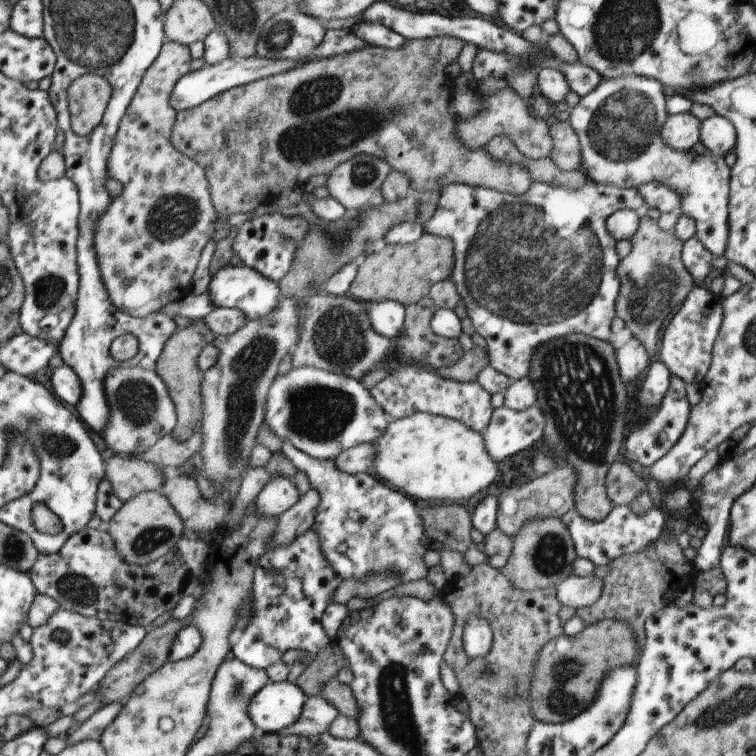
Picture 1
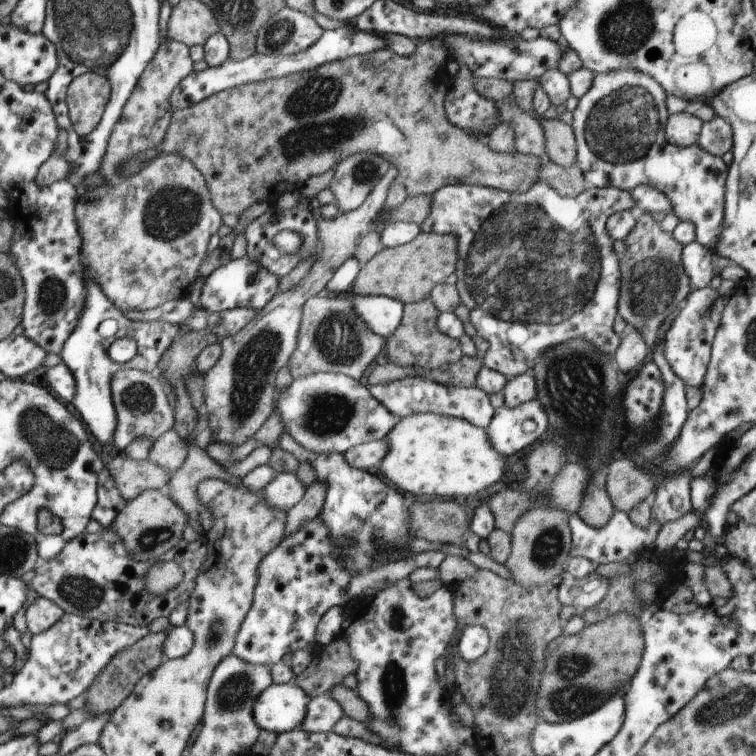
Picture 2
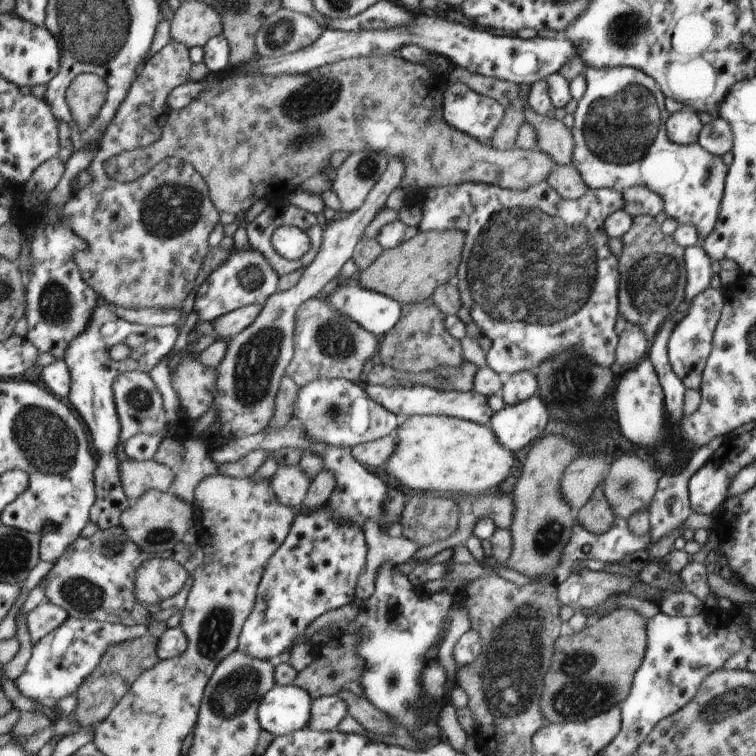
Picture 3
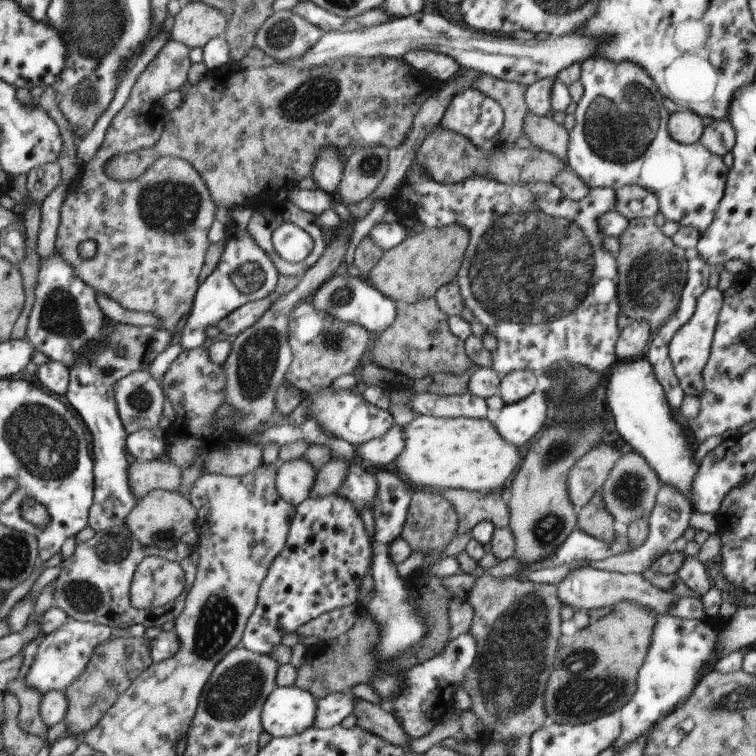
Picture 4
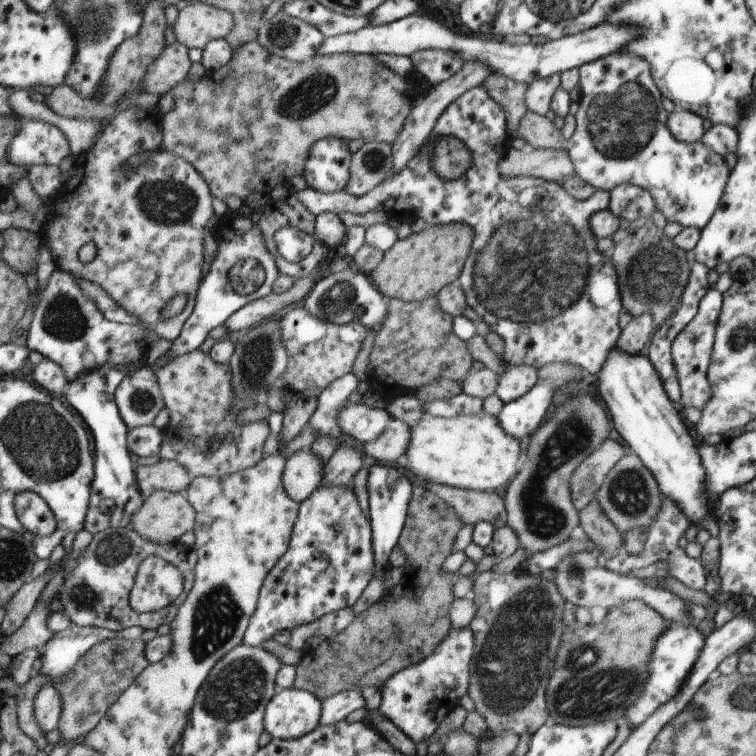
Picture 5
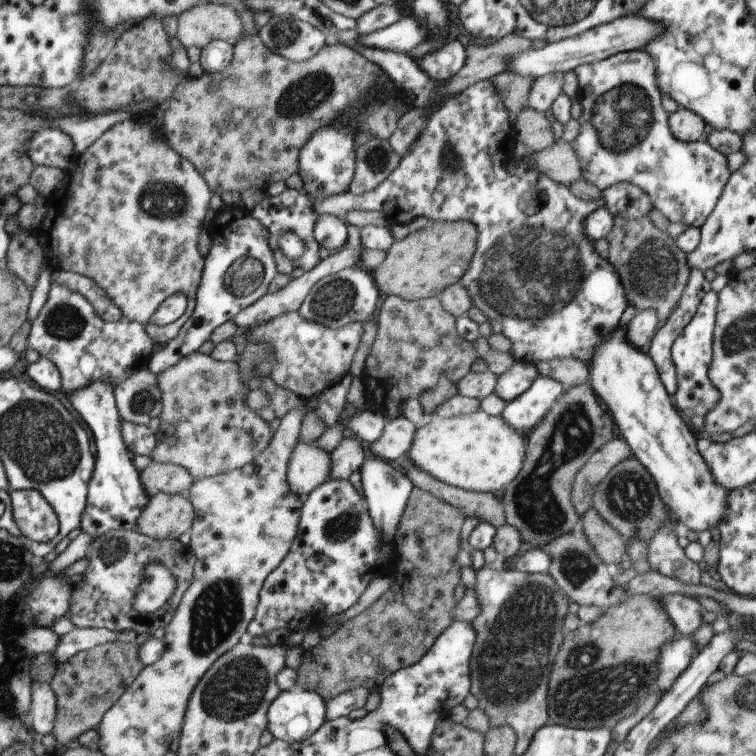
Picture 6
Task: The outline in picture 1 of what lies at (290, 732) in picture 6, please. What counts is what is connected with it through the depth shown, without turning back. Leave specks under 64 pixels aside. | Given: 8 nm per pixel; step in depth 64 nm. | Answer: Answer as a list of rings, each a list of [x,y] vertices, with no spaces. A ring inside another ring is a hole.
[[[270,682],[250,700],[247,714],[259,733],[277,734],[300,717],[307,700],[292,682]]]

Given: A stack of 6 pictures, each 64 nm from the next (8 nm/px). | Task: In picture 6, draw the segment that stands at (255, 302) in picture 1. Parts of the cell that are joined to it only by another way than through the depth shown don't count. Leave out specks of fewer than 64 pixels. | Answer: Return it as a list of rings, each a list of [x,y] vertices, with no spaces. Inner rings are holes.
[[[242,205],[222,207],[216,214],[216,220],[212,222],[210,233],[211,247],[208,258],[206,258],[206,266],[204,266],[203,282],[200,282],[199,294],[196,294],[196,308],[194,308],[192,316],[188,318],[188,322],[180,330],[179,336],[162,345],[160,350],[150,356],[147,368],[156,376],[166,372],[168,368],[176,366],[182,357],[196,352],[210,338],[210,334],[216,326],[228,322],[236,314],[240,314],[244,308],[260,300],[268,293],[268,288],[278,273],[276,260],[274,260],[272,248],[268,242],[270,240],[268,229]]]

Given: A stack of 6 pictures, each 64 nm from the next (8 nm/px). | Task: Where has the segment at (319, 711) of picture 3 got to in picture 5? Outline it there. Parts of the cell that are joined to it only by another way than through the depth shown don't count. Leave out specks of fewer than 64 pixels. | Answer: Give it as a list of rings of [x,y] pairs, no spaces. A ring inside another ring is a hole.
[[[363,689],[340,691],[322,701],[320,725],[332,725],[345,720],[355,710],[365,707]]]

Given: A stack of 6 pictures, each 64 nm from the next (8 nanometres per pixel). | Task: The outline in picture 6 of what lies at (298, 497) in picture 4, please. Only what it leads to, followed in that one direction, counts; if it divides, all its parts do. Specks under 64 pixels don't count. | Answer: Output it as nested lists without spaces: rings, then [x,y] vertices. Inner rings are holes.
[[[311,441],[296,442],[287,464],[290,490],[304,499],[315,488],[330,479],[331,453]]]

